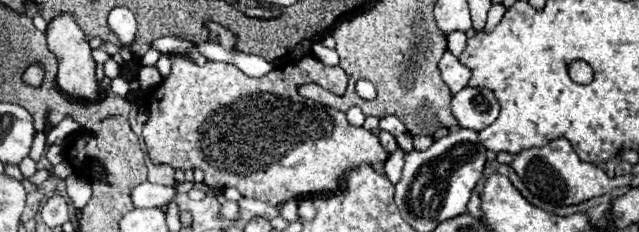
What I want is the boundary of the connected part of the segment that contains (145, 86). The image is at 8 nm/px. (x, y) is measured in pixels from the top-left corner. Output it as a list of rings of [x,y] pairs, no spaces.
[[[142,66],[140,68],[138,82],[140,82],[142,90],[154,90],[160,84],[160,80],[162,80],[162,76],[160,76],[156,66]]]

